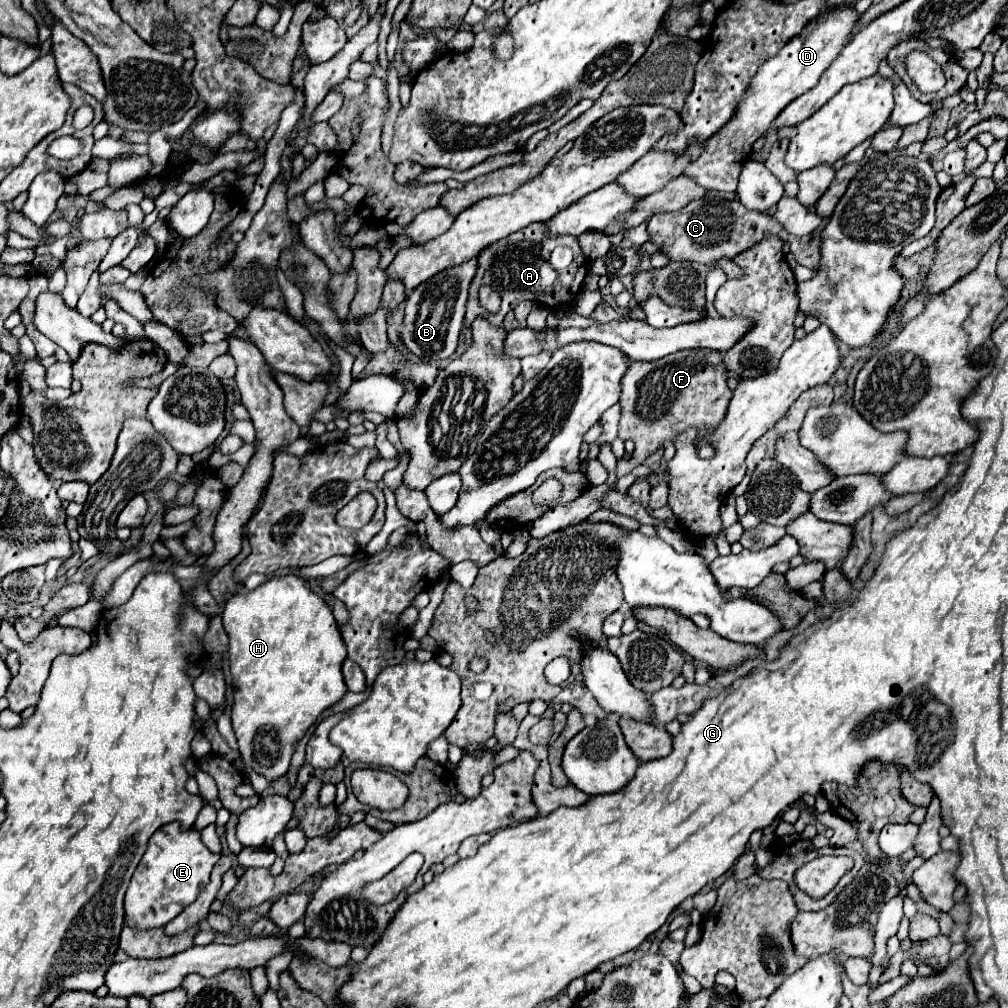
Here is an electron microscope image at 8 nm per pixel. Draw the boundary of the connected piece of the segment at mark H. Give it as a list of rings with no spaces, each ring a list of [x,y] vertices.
[[[284,576],[260,584],[246,594],[234,594],[224,606],[224,628],[229,636],[229,662],[234,684],[232,728],[238,740],[240,756],[246,766],[266,780],[286,776],[296,742],[306,734],[322,710],[338,702],[348,690],[342,680],[342,662],[346,658],[344,642],[330,606],[310,590],[298,576]]]

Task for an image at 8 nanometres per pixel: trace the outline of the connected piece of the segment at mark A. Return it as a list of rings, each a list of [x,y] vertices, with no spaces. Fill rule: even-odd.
[[[544,222],[528,224],[526,228],[498,240],[496,244],[490,244],[488,248],[484,248],[480,252],[478,274],[470,286],[470,298],[468,298],[464,324],[470,326],[472,320],[476,316],[480,316],[478,288],[482,284],[488,284],[502,298],[500,312],[486,314],[486,316],[490,316],[490,324],[498,328],[498,326],[502,326],[504,316],[510,312],[508,308],[514,308],[524,300],[544,304],[548,308],[560,308],[560,306],[572,304],[574,296],[582,288],[586,274],[588,274],[588,262],[586,262],[580,246],[578,246],[578,240],[574,236],[548,238]]]

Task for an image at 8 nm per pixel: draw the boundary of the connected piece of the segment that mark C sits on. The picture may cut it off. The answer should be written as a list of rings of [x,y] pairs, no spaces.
[[[700,198],[686,204],[682,210],[668,212],[668,214],[654,214],[648,220],[648,234],[650,234],[650,242],[654,242],[666,256],[670,256],[670,260],[692,260],[692,262],[700,262],[708,266],[716,264],[716,260],[720,258],[732,260],[736,254],[760,242],[766,234],[774,234],[788,244],[798,240],[798,258],[796,258],[798,264],[808,266],[812,270],[820,266],[820,234],[818,232],[796,238],[788,234],[772,216],[764,212],[748,210],[740,200],[718,198],[718,210],[716,210],[716,202],[708,198]]]

